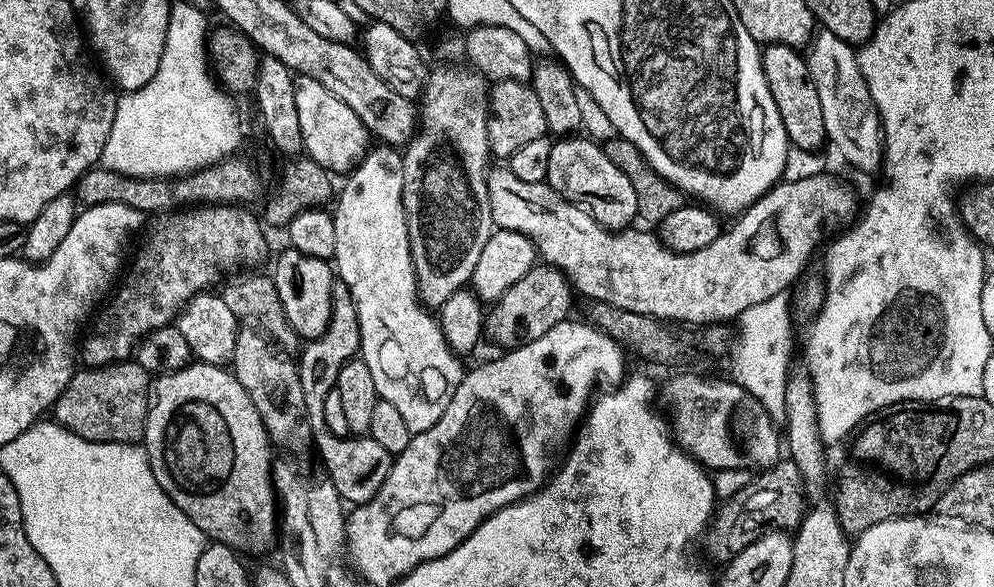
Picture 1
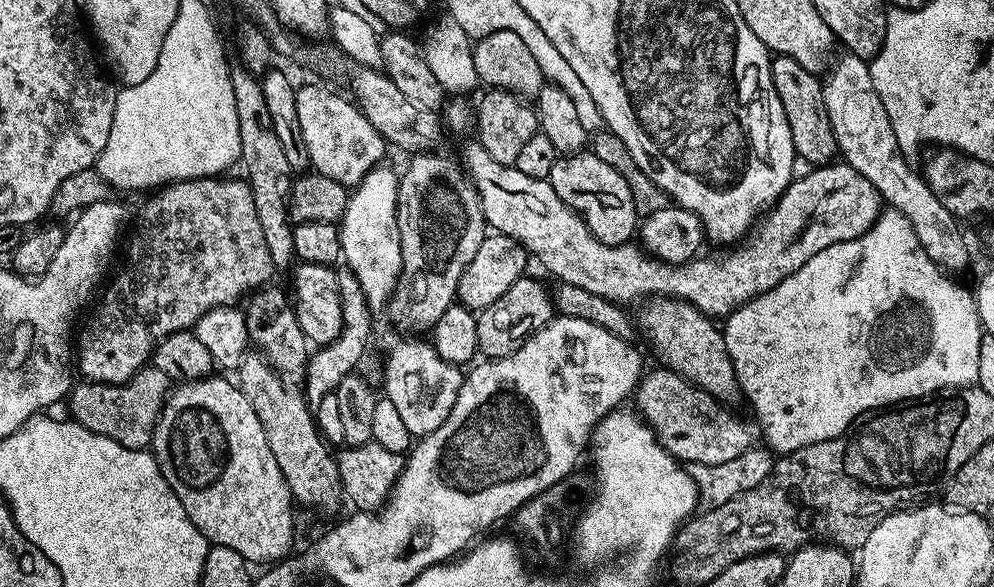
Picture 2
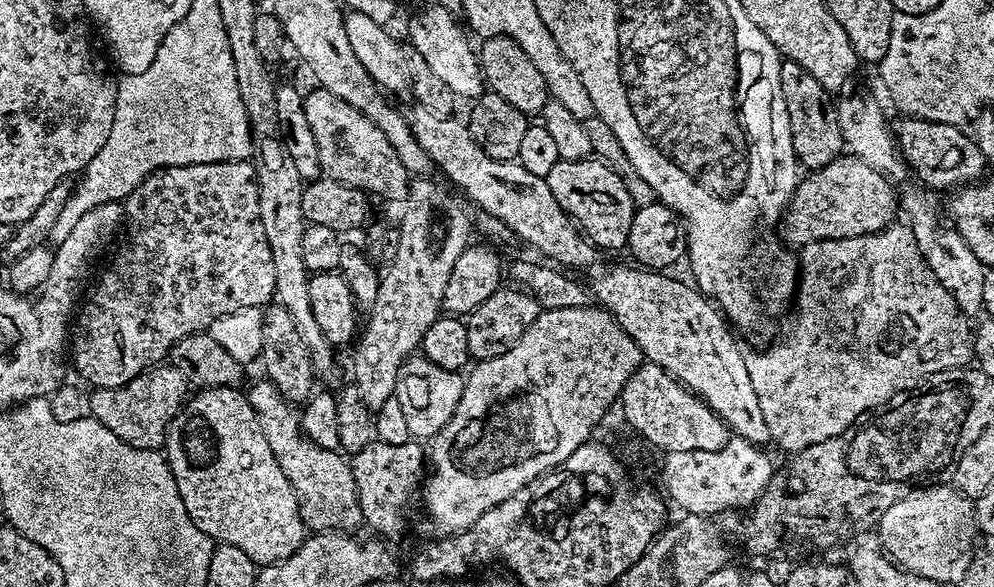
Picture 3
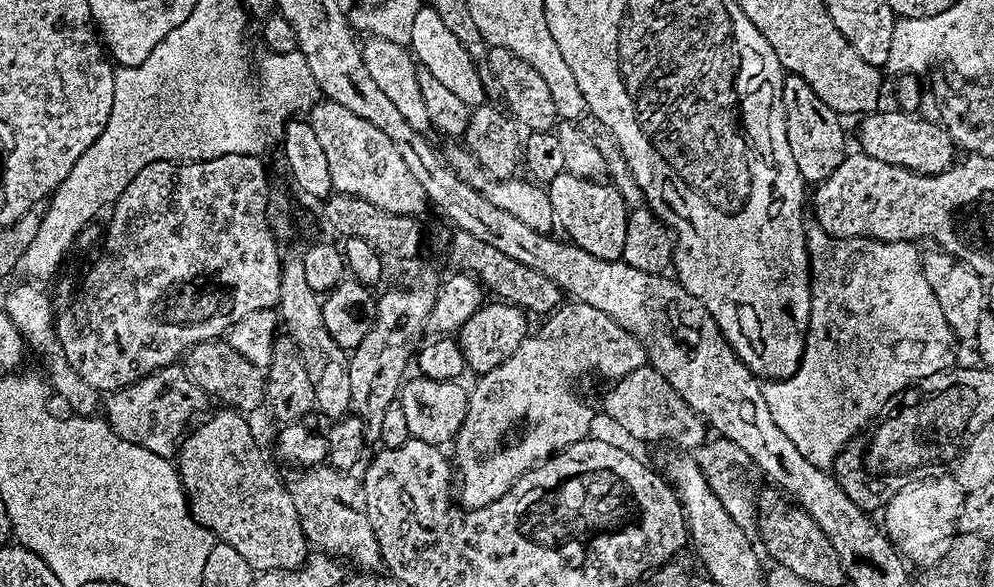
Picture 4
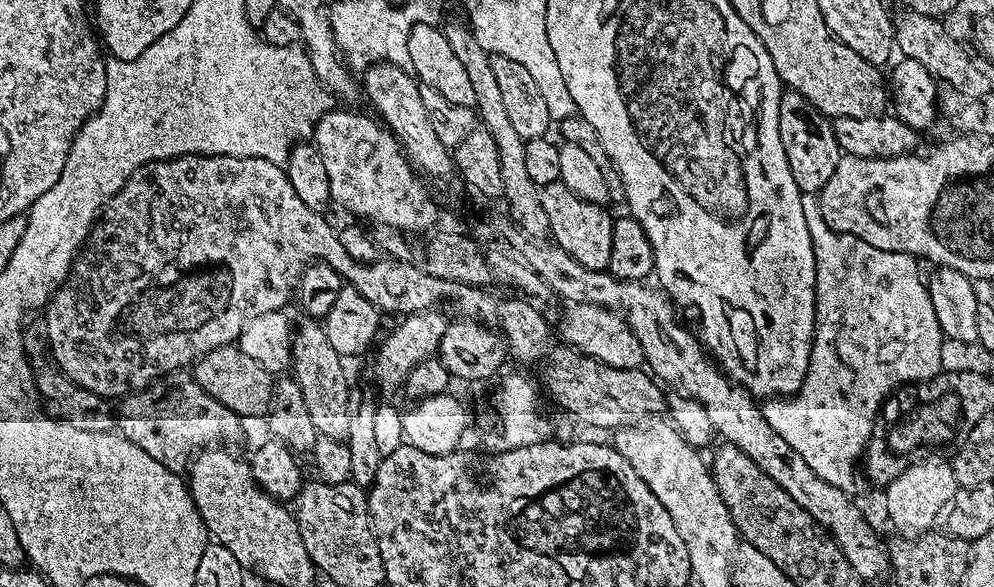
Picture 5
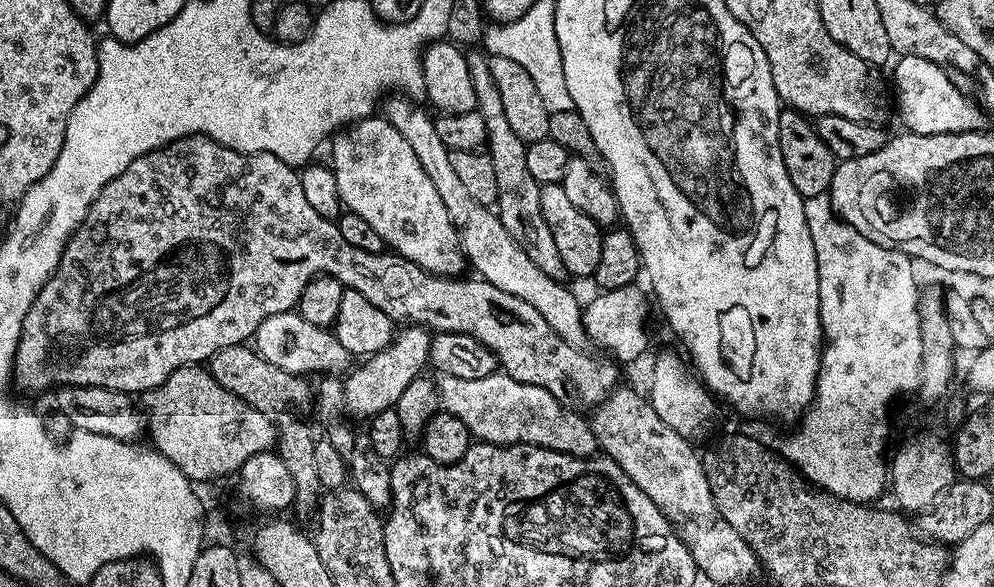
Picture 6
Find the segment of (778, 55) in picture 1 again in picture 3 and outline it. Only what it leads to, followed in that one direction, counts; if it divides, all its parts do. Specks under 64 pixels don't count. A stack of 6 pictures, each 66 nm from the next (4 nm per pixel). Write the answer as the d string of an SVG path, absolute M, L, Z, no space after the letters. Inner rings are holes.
M793 60L780 65L782 98L786 102L786 114L790 118L790 138L794 146L796 163L801 169L815 170L834 162L845 151L843 136L836 117L833 97L807 70L802 70Z

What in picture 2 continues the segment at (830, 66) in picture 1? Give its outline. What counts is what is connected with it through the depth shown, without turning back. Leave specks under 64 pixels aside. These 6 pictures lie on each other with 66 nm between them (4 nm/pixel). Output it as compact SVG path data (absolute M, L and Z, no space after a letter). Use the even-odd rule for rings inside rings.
M849 52L843 55L835 57L823 81L826 114L830 114L830 126L834 130L839 153L845 163L874 186L887 207L900 212L911 222L915 234L918 235L919 244L932 261L952 272L966 267L968 248L960 232L959 221L933 194L927 181L917 171L915 173L906 162L907 157L897 145L886 108L874 90L869 63Z

